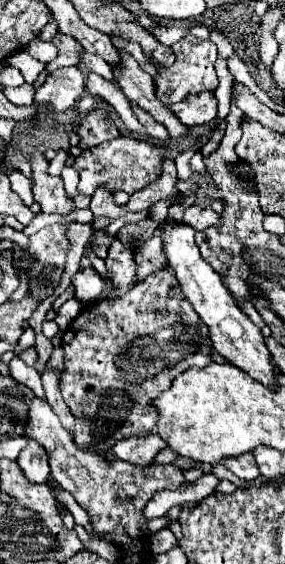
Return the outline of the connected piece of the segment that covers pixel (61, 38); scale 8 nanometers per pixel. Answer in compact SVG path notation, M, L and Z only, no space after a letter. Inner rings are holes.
M57 32L51 42L59 48L59 54L53 62L49 62L49 68L45 68L47 72L53 72L57 68L63 68L63 66L75 66L79 64L79 52L81 52L81 46L77 44L77 40L73 40L73 36L67 36L63 32Z

